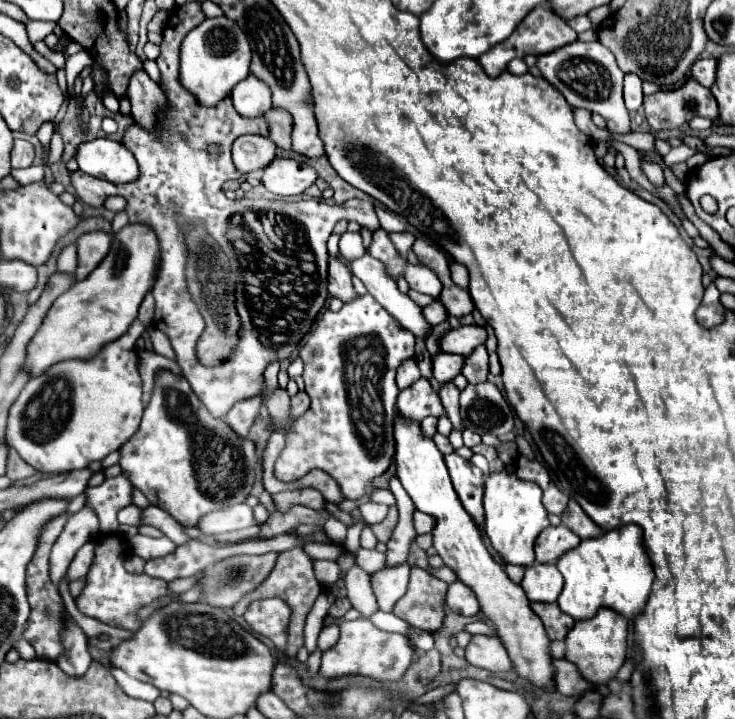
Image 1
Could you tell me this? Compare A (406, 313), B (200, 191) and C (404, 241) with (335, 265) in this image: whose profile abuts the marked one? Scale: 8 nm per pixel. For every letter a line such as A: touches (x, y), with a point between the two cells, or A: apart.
A: touches (349, 269)
B: touches (327, 276)
C: apart

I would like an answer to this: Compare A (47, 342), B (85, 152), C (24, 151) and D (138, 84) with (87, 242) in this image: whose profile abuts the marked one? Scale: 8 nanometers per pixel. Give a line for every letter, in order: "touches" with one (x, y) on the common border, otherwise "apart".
A: touches (100, 261)
B: apart
C: apart
D: apart

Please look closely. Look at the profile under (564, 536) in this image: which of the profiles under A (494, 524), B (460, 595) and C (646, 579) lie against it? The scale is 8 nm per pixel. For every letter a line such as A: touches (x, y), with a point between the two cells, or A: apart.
A: touches (535, 540)
B: apart
C: touches (569, 550)

